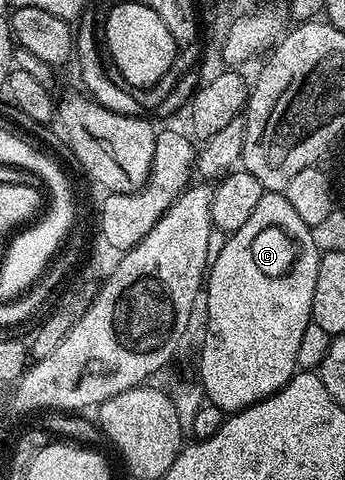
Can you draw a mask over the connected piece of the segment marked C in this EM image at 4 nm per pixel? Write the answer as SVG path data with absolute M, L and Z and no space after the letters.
M266 192L263 193L260 204L256 204L256 209L252 216L248 216L248 221L238 229L235 234L229 235L220 248L220 252L209 263L208 273L204 279L204 306L206 302L206 335L202 338L202 359L198 362L197 377L202 383L205 397L209 405L218 406L227 412L237 412L247 410L252 404L272 396L277 390L284 389L291 378L298 370L298 361L296 360L296 351L300 348L300 339L304 336L304 328L312 321L310 313L312 312L312 291L316 289L316 268L320 251L318 245L314 243L314 231L311 226L304 224L300 220L300 215L296 213L292 204L288 204L285 193Z

